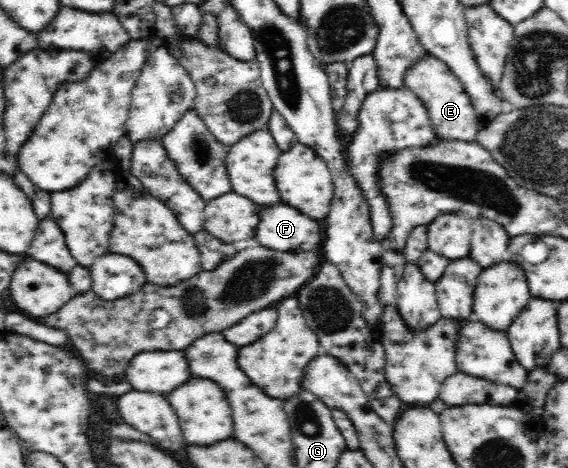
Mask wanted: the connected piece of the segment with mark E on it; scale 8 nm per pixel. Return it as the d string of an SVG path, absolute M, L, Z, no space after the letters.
M427 54L407 70L406 86L417 95L427 108L427 115L435 134L437 134L437 140L476 141L479 130L485 123L473 107L462 81L445 62L437 59L437 56L433 54Z

